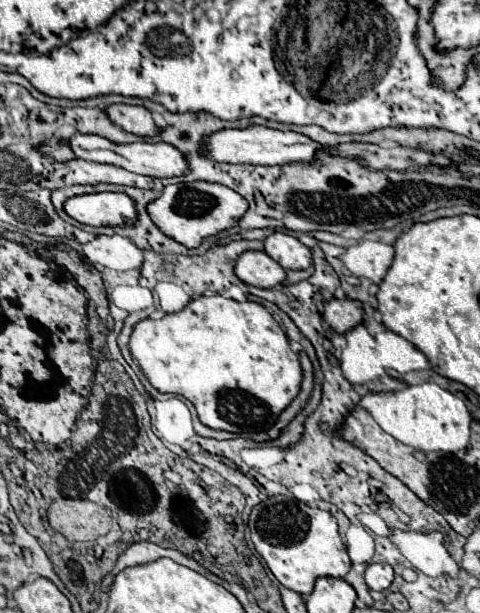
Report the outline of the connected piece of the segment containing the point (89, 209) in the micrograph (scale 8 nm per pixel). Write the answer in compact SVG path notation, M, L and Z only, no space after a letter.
M95 193L71 197L65 201L65 211L79 223L93 227L121 227L137 221L137 209L125 193Z

